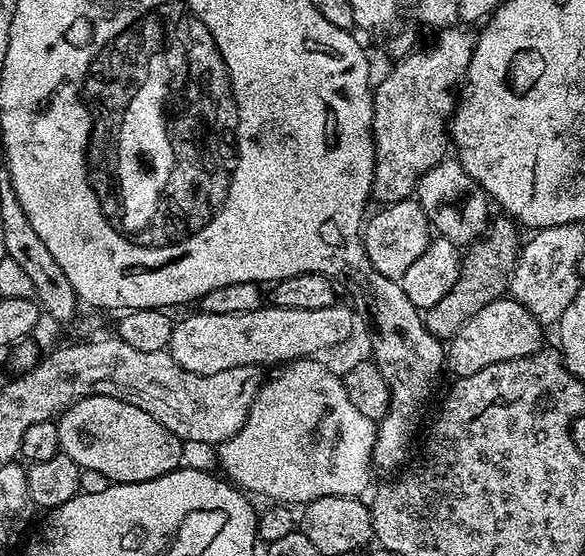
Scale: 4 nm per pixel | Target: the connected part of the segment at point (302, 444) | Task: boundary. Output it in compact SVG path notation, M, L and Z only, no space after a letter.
M296 360L280 370L283 371L276 378L268 377L264 381L249 408L246 424L233 437L218 443L218 469L224 470L222 473L248 495L280 498L278 501L283 504L294 504L295 501L306 504L321 496L358 498L366 495L372 485L371 457L376 423L357 412L353 400L349 400L349 392L345 392L342 377L322 366L319 360Z

